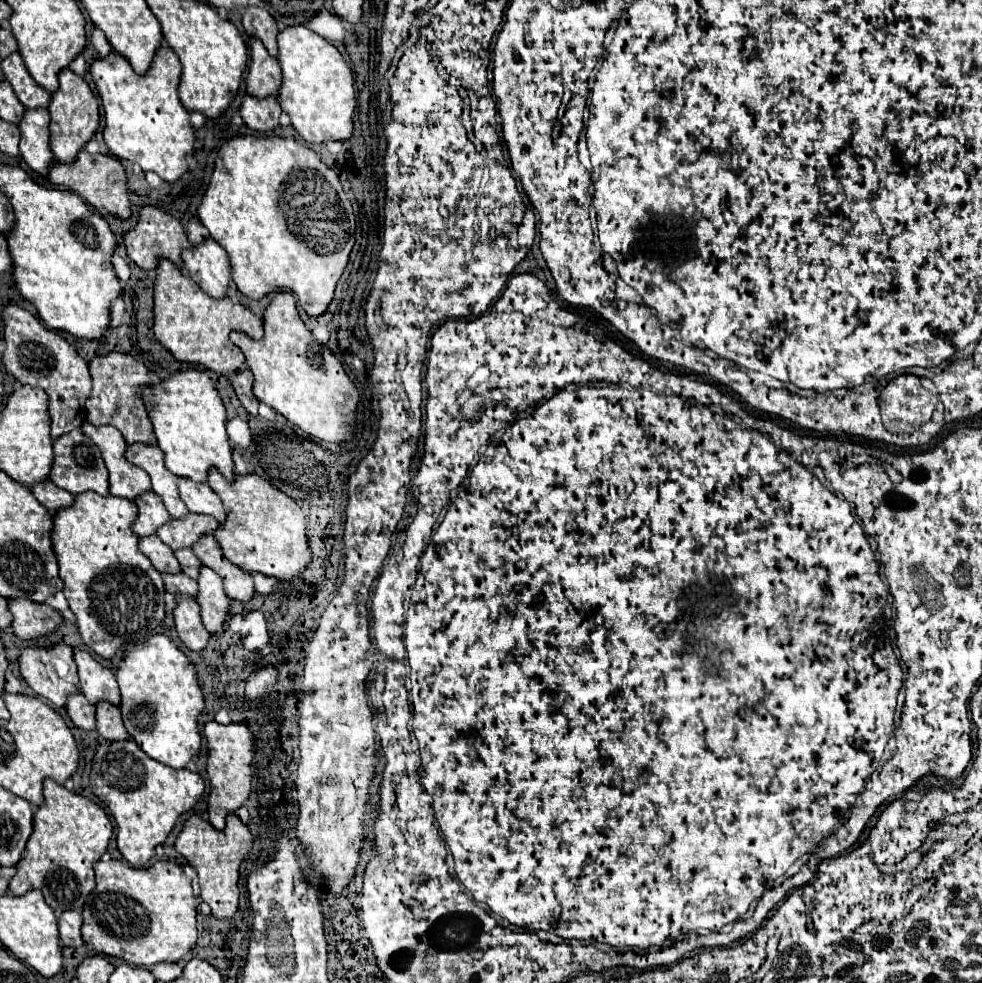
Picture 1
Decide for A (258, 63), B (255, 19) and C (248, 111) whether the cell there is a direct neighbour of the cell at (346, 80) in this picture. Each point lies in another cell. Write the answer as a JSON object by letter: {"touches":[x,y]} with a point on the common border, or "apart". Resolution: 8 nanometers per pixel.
{"A":{"touches":[280,76]},"B":{"touches":[276,42]},"C":{"touches":[279,104]}}

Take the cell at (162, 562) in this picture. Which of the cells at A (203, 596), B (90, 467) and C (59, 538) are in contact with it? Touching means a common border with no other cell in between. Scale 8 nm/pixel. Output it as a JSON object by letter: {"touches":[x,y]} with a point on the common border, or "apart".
{"A":"apart","B":"apart","C":{"touches":[147,557]}}

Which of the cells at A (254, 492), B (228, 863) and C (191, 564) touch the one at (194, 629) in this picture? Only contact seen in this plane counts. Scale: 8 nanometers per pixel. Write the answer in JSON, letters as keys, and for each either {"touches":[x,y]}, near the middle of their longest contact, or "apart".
{"A":"apart","B":"apart","C":"apart"}

